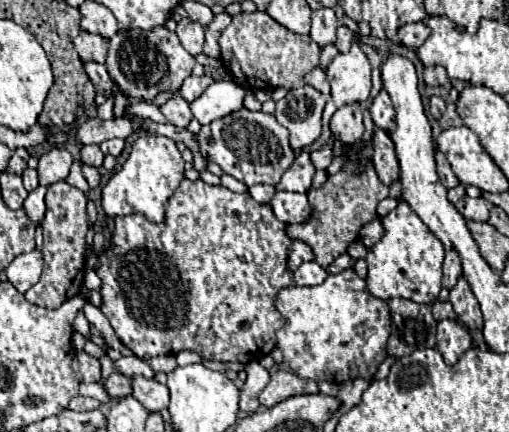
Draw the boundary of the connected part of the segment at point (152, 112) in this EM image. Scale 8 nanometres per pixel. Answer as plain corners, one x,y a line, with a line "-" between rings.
143,101
139,103
133,103
130,106
129,110
130,114
134,114
136,116
142,116
143,118
148,118
154,122
162,123
162,124
170,124
164,115
160,112
160,109
156,105
149,105

